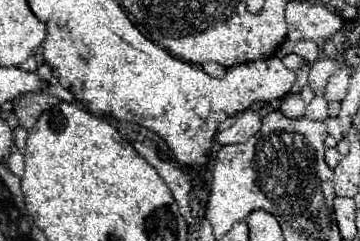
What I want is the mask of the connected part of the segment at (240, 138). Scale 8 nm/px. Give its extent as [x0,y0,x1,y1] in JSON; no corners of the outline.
[216,111,260,145]

